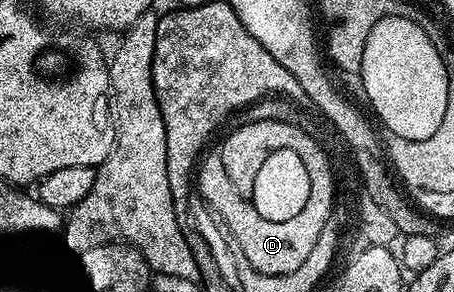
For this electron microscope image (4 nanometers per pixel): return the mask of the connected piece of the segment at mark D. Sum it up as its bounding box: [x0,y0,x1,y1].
[195,148,330,276]

